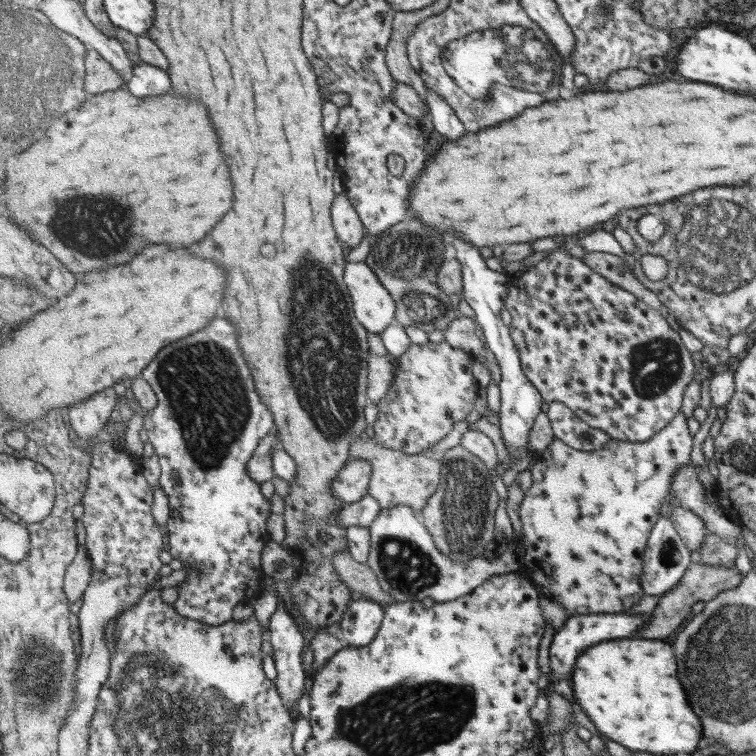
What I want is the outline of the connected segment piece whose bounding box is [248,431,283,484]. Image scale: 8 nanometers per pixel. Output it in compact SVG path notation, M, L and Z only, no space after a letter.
M276 431L270 433L261 442L260 446L256 450L256 454L249 461L249 474L253 480L257 480L260 484L271 480L273 476L276 476L275 470L273 470L273 451L283 448L281 440Z

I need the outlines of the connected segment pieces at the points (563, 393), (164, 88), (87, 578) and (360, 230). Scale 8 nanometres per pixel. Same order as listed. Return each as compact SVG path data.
M562 239L562 246L553 248L553 251L549 252L539 264L536 264L525 273L522 277L523 285L510 287L509 296L506 300L506 310L510 312L510 316L512 317L510 329L513 340L516 341L517 348L520 349L524 371L527 373L529 380L532 380L535 387L539 389L544 401L548 403L552 403L553 401L565 403L583 421L595 428L603 430L603 432L617 440L639 442L651 440L655 434L659 434L677 416L677 410L679 410L681 398L683 398L683 390L691 382L691 376L693 376L693 364L691 364L689 352L681 344L681 340L677 336L677 330L673 330L669 326L667 318L661 316L659 310L655 310L649 304L645 304L644 300L629 292L628 289L621 288L613 284L613 282L606 280L595 270L587 266L581 258L570 256L566 252L570 242Z
M142 62L136 66L125 87L131 90L137 98L155 98L155 96L163 96L170 92L172 86L173 80L168 71Z
M86 544L77 546L77 556L65 570L63 580L63 592L67 594L69 602L77 602L83 599L83 594L93 578L93 561L89 556Z
M345 192L336 196L332 218L341 244L347 244L349 248L357 248L363 242L366 226L357 213L356 206Z

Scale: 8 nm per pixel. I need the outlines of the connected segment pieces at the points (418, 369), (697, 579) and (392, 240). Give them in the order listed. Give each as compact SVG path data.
M446 340L439 343L427 341L423 344L413 344L405 354L396 359L395 373L391 386L397 391L395 399L383 397L377 407L377 420L374 422L374 432L377 442L387 448L407 452L407 454L427 454L435 444L439 444L456 427L464 421L477 404L479 384L473 376L475 355L453 347Z
M691 562L687 569L683 571L683 575L677 581L677 584L668 590L664 595L661 595L659 602L656 606L656 609L651 613L650 618L648 618L648 622L644 624L642 630L635 633L635 637L638 639L648 639L648 640L663 640L663 638L667 638L667 636L671 636L677 627L683 622L683 619L691 613L691 605L695 604L695 602L700 601L708 601L715 597L717 594L727 590L736 590L743 587L745 583L743 575L739 573L739 571L735 568L735 566L731 566L731 568L725 568L725 566L707 566L707 564L699 564L697 562Z
M409 214L405 222L390 228L369 248L365 263L377 268L377 276L381 276L381 282L396 300L396 321L404 327L415 326L426 333L433 330L445 332L459 316L458 308L451 304L451 298L437 284L437 274L445 260L443 244L443 234L423 226Z

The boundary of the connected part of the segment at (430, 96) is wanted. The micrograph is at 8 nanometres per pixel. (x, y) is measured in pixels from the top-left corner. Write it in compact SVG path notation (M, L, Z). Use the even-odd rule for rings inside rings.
M427 87L427 100L429 100L429 106L431 106L436 131L443 136L447 136L449 140L461 138L465 134L465 125L453 110L449 101L443 99L441 95L437 95L437 92L433 91L431 87Z

